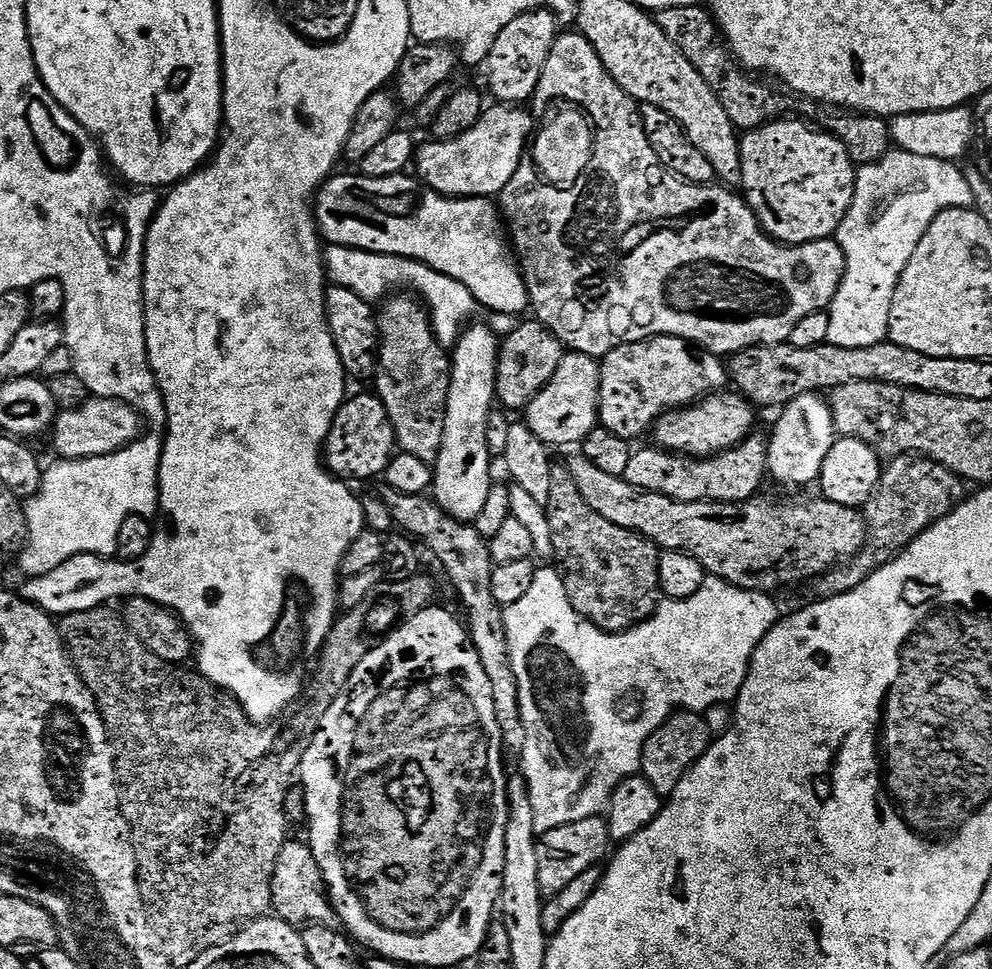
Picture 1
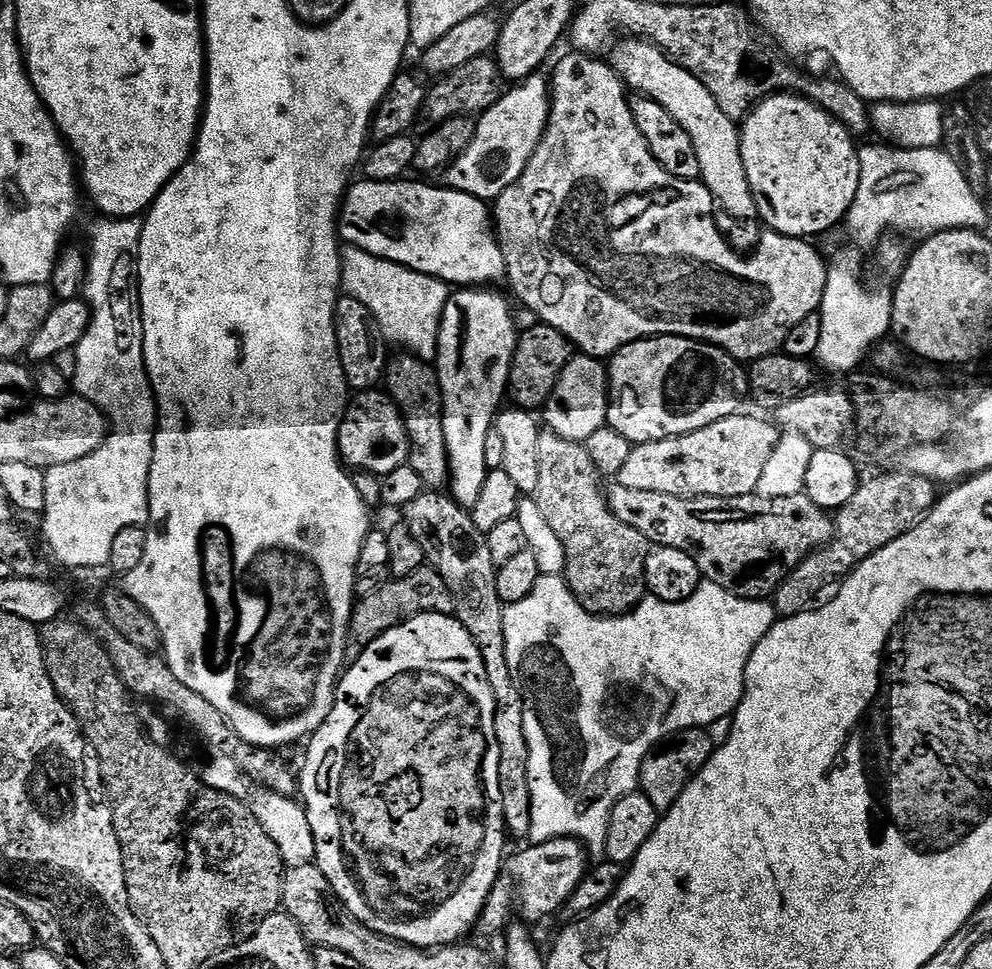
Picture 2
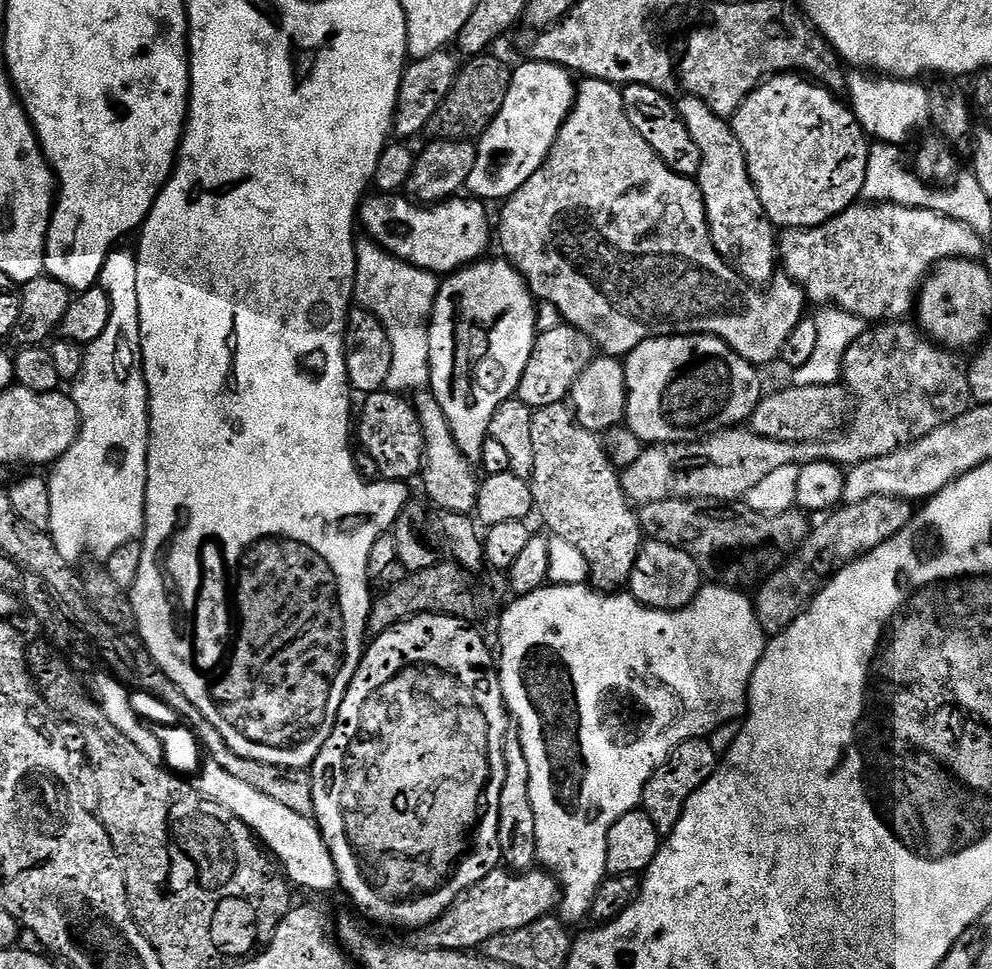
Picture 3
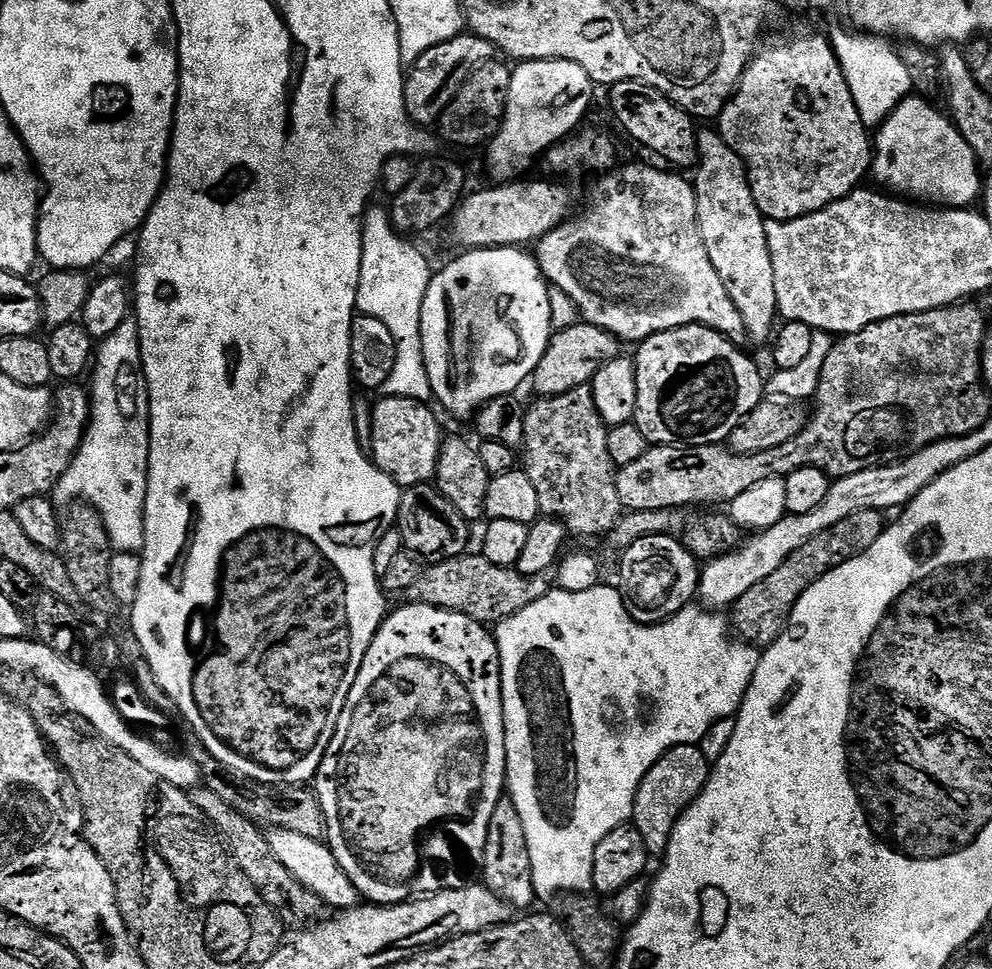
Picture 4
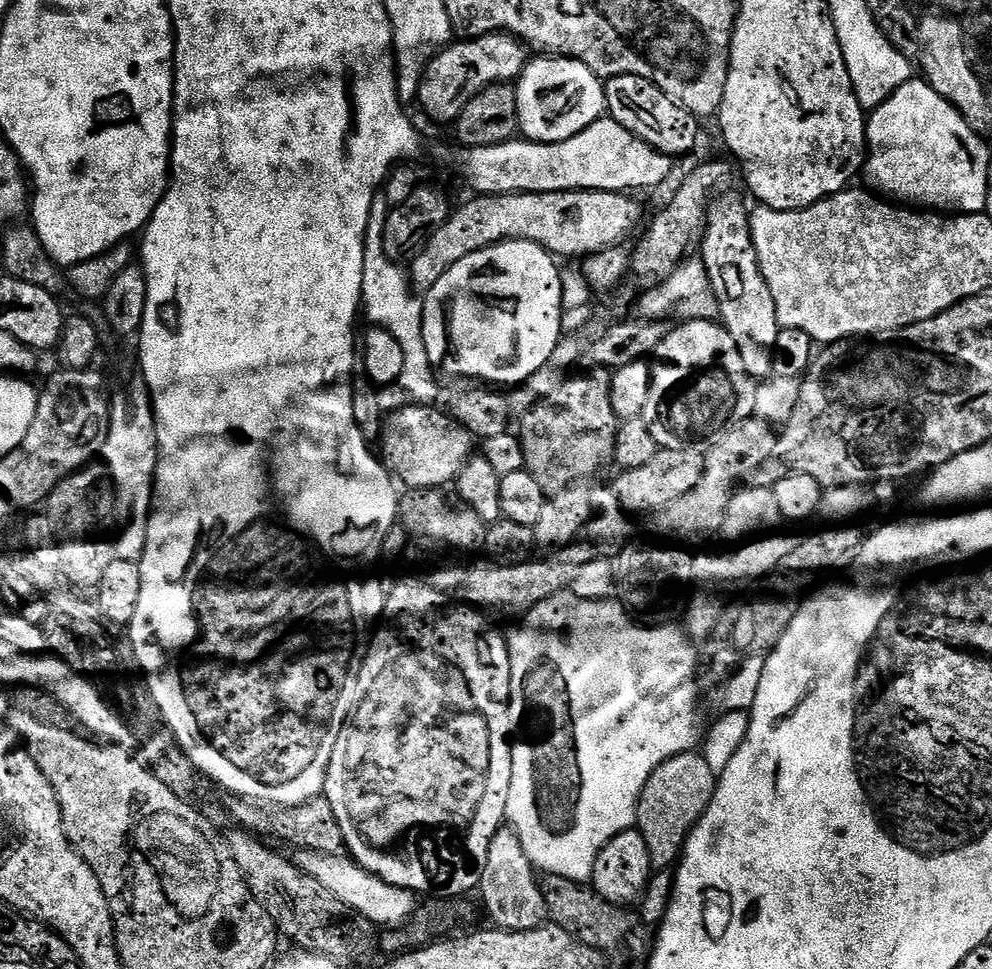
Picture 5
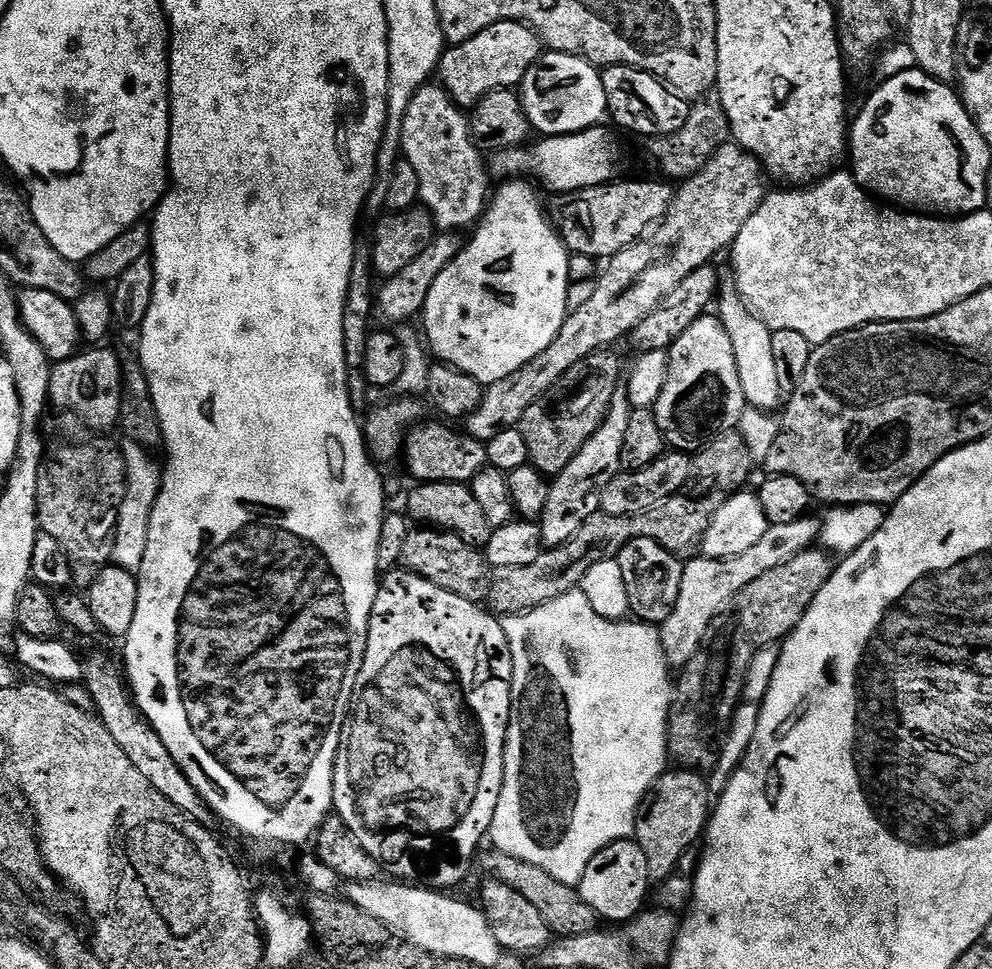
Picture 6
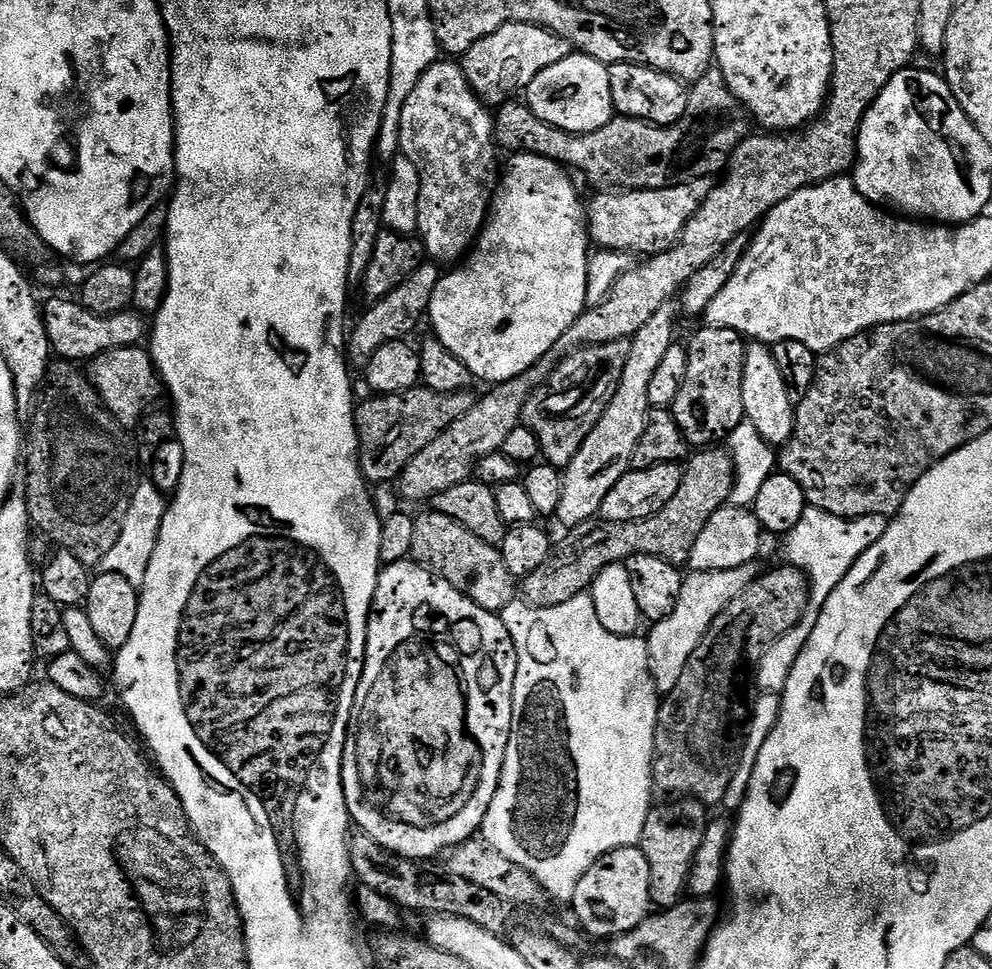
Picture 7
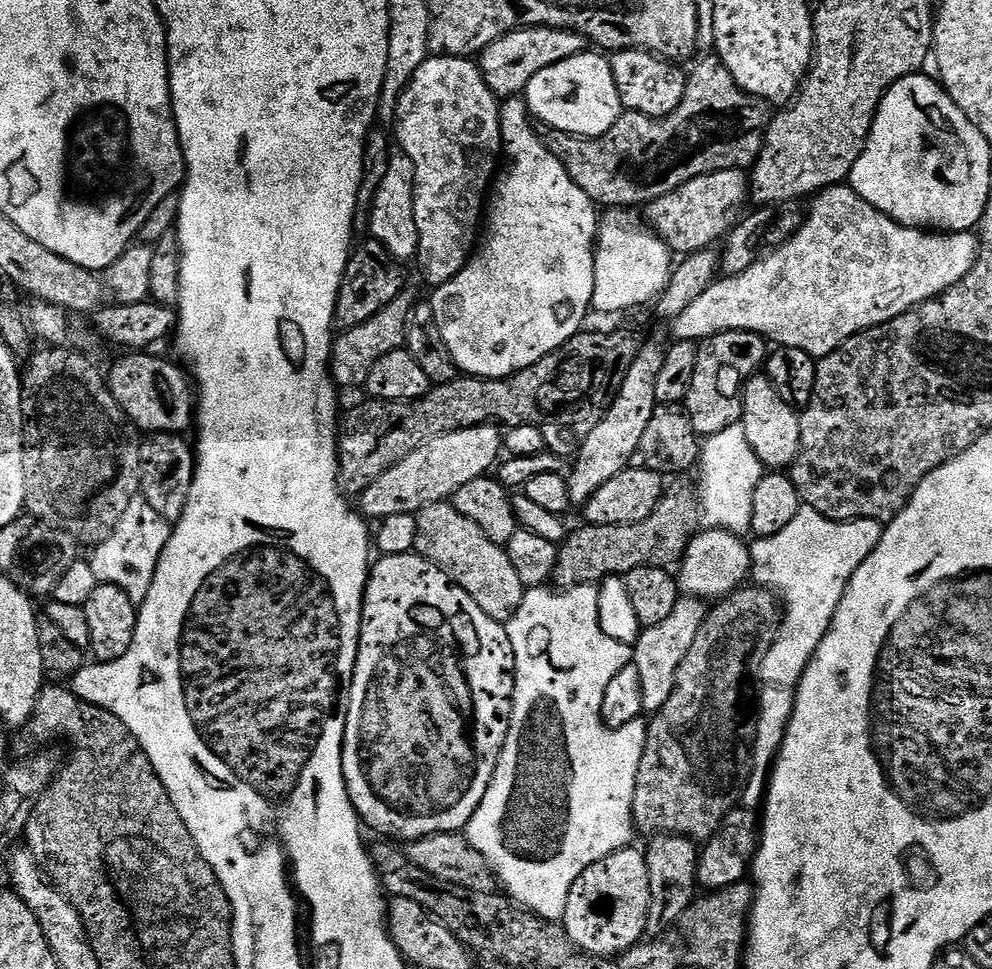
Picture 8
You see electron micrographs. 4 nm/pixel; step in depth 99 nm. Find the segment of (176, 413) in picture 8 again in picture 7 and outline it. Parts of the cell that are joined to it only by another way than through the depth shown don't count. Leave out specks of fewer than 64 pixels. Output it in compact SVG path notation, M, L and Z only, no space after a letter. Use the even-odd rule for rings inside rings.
M144 346L106 350L87 365L86 375L99 392L104 407L123 428L129 430L135 429L143 421L146 413L155 405L152 403L162 396L160 373L156 371L151 351Z

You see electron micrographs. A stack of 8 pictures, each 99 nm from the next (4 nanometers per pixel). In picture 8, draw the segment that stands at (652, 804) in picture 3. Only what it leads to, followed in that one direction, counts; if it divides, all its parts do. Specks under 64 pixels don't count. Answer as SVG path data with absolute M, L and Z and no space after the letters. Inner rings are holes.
M653 836L647 841L644 861L650 878L650 906L648 907L648 931L652 938L660 938L667 928L676 928L692 901L698 896L696 865L698 848L686 836Z

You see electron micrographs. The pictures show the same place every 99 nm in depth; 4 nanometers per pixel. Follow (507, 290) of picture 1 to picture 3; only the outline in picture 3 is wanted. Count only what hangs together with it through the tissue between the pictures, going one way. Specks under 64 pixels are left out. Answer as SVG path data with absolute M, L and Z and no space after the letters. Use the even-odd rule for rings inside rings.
M372 194L361 203L358 224L361 229L364 227L368 231L365 233L371 239L399 260L405 260L415 268L423 268L425 272L451 274L477 263L487 253L484 251L487 250L488 243L491 240L493 243L494 240L493 229L492 232L488 229L488 212L484 209L487 207L476 198L468 199L469 201L460 199L449 198L441 203L425 206L404 194Z

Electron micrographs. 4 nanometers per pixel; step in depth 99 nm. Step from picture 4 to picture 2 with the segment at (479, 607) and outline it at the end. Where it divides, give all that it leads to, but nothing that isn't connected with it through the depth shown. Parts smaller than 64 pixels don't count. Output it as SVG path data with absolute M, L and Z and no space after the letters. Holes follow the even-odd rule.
M425 566L414 570L414 574L406 574L406 578L389 579L389 584L368 592L355 601L352 609L352 624L348 628L348 643L353 649L362 650L370 646L386 630L394 630L399 624L404 624L410 618L422 614L442 614L450 616L455 613L456 599L438 570Z

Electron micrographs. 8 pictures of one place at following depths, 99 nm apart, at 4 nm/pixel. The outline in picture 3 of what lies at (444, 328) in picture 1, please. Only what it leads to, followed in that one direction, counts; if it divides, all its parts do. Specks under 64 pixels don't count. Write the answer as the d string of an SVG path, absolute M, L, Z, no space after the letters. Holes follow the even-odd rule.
M363 239L356 240L355 303L383 322L390 338L392 361L384 388L390 392L415 394L432 383L428 325L432 323L432 307L436 301L437 273L415 268L413 264L390 255L375 240Z

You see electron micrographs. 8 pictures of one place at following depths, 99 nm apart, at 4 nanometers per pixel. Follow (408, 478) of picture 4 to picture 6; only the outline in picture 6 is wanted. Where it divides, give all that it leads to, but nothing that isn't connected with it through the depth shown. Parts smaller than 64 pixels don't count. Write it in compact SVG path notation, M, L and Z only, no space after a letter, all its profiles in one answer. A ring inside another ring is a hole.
M425 422L408 433L402 449L402 460L408 463L408 472L413 481L437 484L451 480L454 484L468 484L483 468L489 467L488 445L463 431L455 432L447 423Z

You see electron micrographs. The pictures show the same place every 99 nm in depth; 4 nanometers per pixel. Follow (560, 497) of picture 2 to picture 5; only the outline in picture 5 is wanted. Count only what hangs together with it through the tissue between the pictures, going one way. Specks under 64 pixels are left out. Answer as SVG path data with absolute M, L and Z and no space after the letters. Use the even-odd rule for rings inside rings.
M589 367L581 376L565 379L554 394L542 398L519 417L518 435L526 454L525 469L540 484L546 475L556 476L557 485L567 486L592 476L611 461L618 421L610 402L612 372Z

